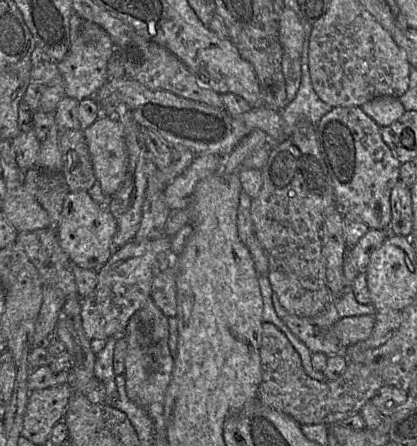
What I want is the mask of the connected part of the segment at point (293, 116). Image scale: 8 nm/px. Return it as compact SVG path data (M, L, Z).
M305 39L301 61L301 83L293 101L288 102L280 112L283 119L283 132L289 137L300 120L309 120L317 127L320 119L332 107L324 103L314 91L309 71L309 39Z

